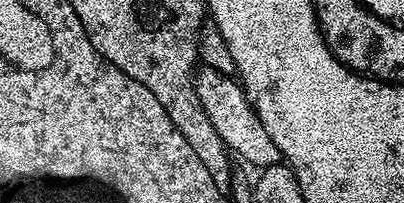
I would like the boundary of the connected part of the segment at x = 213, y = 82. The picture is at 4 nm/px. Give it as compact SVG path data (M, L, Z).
M200 68L195 75L195 94L205 111L207 121L213 123L213 131L232 154L235 153L243 161L256 165L256 170L262 171L269 165L280 164L281 158L277 151L277 143L265 132L261 119L255 108L251 106L244 93L242 85L234 76L226 77L215 69Z

